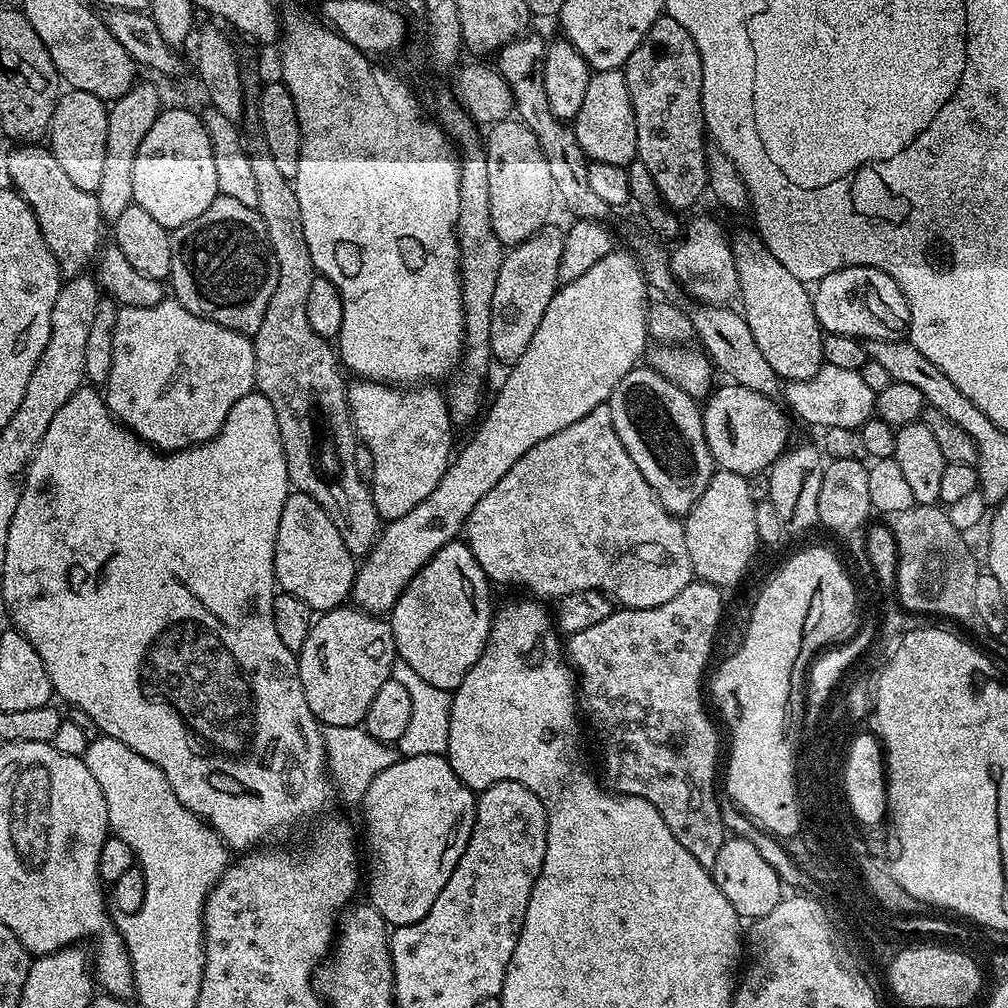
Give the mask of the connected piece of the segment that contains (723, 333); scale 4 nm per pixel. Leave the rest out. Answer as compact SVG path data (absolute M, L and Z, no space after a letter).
M697 303L695 307L696 309L691 309L690 315L696 340L713 365L719 371L721 368L733 384L758 390L758 394L763 396L779 397L782 381L774 374L774 370L770 370L770 362L766 362L762 350L758 350L758 342L754 342L754 334L750 334L750 326L746 326L743 315L735 307L732 309L732 306Z

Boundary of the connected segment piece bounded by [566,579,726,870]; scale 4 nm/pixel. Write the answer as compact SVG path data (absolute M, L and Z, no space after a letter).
M693 579L691 584L687 584L683 590L678 594L674 594L674 598L670 598L670 602L662 602L662 606L654 606L653 608L626 608L621 607L619 610L614 610L611 614L604 618L602 622L597 622L594 626L587 627L586 630L581 630L577 633L569 635L566 640L566 656L570 661L575 675L578 677L578 708L582 713L583 719L586 721L590 727L596 731L596 740L600 743L600 752L604 755L604 776L603 779L606 781L607 787L611 791L621 795L621 796L637 796L643 800L648 800L652 803L656 809L662 814L662 818L666 822L666 826L670 826L670 834L674 834L674 838L678 838L678 842L682 842L682 846L686 846L686 850L690 850L690 854L694 854L694 858L698 858L698 862L703 868L711 869L714 866L714 858L718 856L718 850L724 845L726 839L726 829L724 823L722 822L722 814L720 813L720 800L718 795L716 796L716 788L712 783L717 783L718 772L716 776L716 728L712 725L712 720L710 717L704 713L704 700L700 697L700 683L704 680L704 667L708 664L708 659L712 656L712 643L716 640L716 627L720 624L720 615L724 612L724 596L725 594L719 587L713 584L708 584L705 580Z

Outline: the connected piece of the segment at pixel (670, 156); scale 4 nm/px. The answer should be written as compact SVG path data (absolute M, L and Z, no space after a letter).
M661 14L646 30L646 38L630 54L622 69L626 78L626 86L630 90L630 98L634 106L636 119L636 154L647 166L660 192L660 199L669 209L688 208L700 195L705 195L708 187L706 178L706 129L704 127L704 111L702 110L702 62L698 54L698 46L694 46L694 38L674 18Z

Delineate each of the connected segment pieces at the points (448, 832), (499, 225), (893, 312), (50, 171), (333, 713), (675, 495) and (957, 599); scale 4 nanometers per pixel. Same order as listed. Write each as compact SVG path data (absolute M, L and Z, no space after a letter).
M418 754L398 758L394 766L386 766L386 770L382 770L382 774L370 782L370 790L366 790L362 801L364 832L368 835L367 899L390 926L401 928L430 914L434 898L438 898L446 882L450 882L450 874L454 874L458 858L462 858L472 837L476 797L477 793L464 785L458 774L454 774L448 757L444 754Z
M509 118L491 125L486 132L486 143L483 145L486 154L486 183L490 186L490 222L498 242L505 246L515 246L526 242L539 228L549 223L548 215L554 204L554 189L550 178L550 166L538 146L538 138L518 118Z
M839 268L815 281L811 289L814 314L828 334L855 336L857 340L894 340L908 331L910 310L898 282L877 268Z
M16 146L8 156L8 176L11 187L16 189L16 193L25 200L34 212L34 218L38 220L38 226L42 232L42 238L54 256L61 273L65 277L71 278L79 276L85 271L88 264L88 256L96 252L96 247L106 236L106 221L98 210L98 198L94 192L81 190L70 182L70 178L63 172L62 166L58 166L58 158L54 158L51 151L44 146Z
M341 606L329 612L321 612L313 619L310 634L306 634L306 646L302 646L302 650L298 653L298 659L300 661L302 690L306 694L306 706L310 706L310 710L316 715L321 725L360 726L363 725L364 719L366 718L366 710L370 710L370 702L374 702L374 694L378 694L378 690L382 687L382 682L386 682L393 675L392 663L397 663L398 657L396 654L394 634L392 633L392 625L387 619L370 612L362 612L355 606Z
M637 366L614 386L607 406L626 454L634 458L634 466L642 470L642 478L650 482L662 506L677 518L687 516L698 498L702 498L702 490L706 490L714 471L704 437L701 405L655 368Z
M939 503L934 504L918 504L910 506L910 510L898 510L894 514L886 517L886 523L890 534L894 534L894 542L898 542L898 566L896 567L895 574L895 589L894 596L897 596L898 604L909 614L916 614L916 612L929 612L932 616L949 616L952 620L957 620L960 624L965 624L966 627L972 628L978 624L978 617L974 610L974 582L978 582L980 573L982 571L981 565L976 565L976 560L970 553L964 549L962 541L962 534L954 526L954 522L950 522L947 511Z

